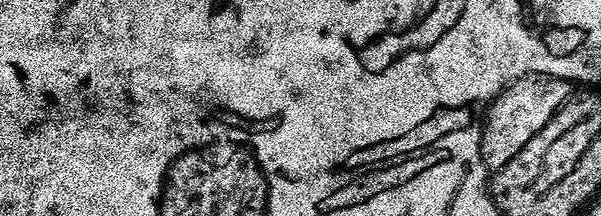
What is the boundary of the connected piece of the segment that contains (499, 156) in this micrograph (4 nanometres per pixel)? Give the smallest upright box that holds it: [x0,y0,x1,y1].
[485,73,585,173]

